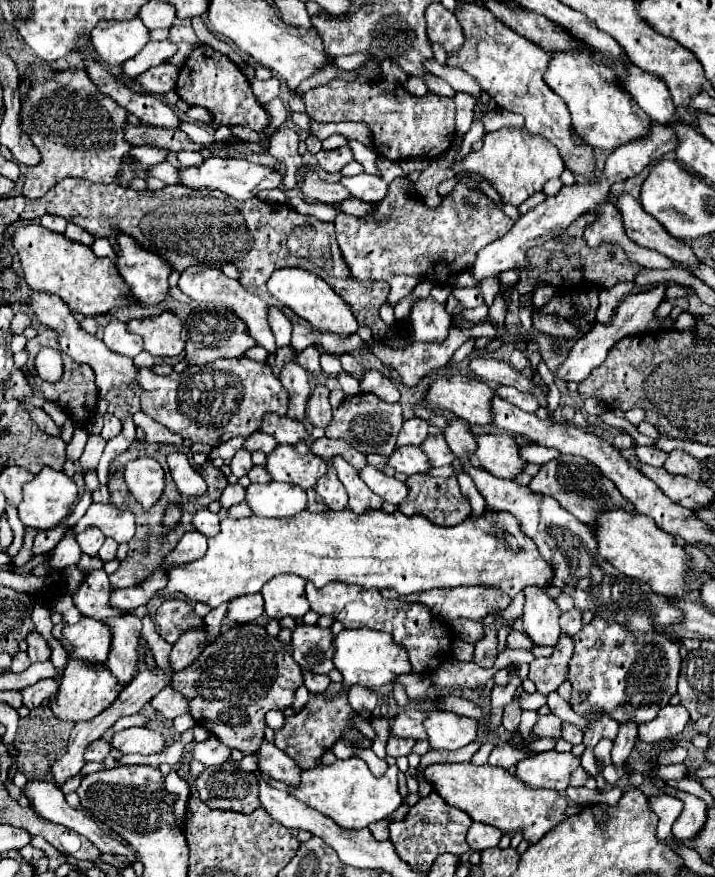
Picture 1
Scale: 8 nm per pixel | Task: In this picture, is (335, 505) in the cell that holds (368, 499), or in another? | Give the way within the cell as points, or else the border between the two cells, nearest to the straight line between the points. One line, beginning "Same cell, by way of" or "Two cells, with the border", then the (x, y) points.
Two cells, with the border (330, 465), (335, 469), (338, 479), (344, 484), (344, 487), (346, 488), (347, 496), (349, 496), (347, 508)

